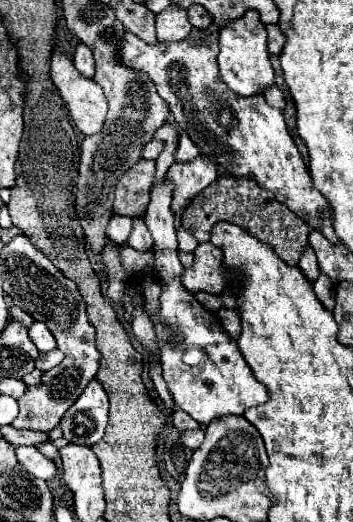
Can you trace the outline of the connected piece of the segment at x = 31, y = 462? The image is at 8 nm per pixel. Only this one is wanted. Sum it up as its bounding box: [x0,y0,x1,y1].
[16,446,56,480]

